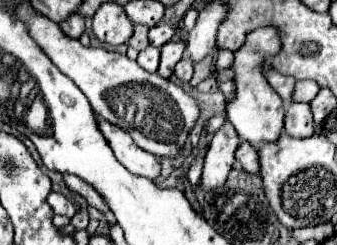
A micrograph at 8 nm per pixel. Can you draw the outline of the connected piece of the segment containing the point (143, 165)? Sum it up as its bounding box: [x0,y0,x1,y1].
[97,117,161,181]

